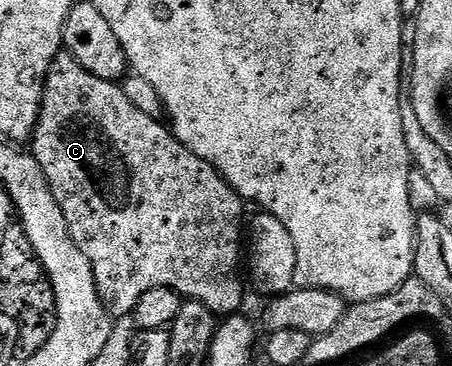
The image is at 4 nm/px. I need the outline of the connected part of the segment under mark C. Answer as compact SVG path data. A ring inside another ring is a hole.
M61 51L54 59L51 61L51 66L47 72L47 83L45 85L45 91L43 92L43 106L39 112L39 122L35 128L35 135L31 138L29 142L30 152L37 159L37 163L41 167L41 171L45 175L45 179L49 183L49 187L53 191L53 195L57 199L57 203L61 207L63 212L63 218L65 223L69 227L69 235L73 239L73 243L77 243L77 247L81 247L81 251L85 255L85 259L89 259L89 263L93 267L93 275L95 276L95 282L97 283L97 291L99 292L99 298L103 304L104 309L107 310L108 314L112 318L118 319L118 317L130 318L135 312L137 307L137 299L141 299L141 295L145 295L145 291L153 291L153 287L169 287L174 291L174 293L179 294L180 298L186 299L188 301L200 301L205 303L205 307L209 307L209 311L213 311L216 315L235 315L240 312L239 309L243 305L243 281L245 285L245 277L239 274L239 260L244 260L245 245L243 245L239 240L244 240L245 237L245 221L243 225L243 208L245 208L245 202L242 197L240 197L238 191L232 185L223 178L222 175L218 173L213 166L210 165L205 159L201 159L192 149L185 147L181 144L177 138L175 138L174 133L171 132L170 128L160 118L150 117L145 115L145 111L139 111L137 107L129 101L129 95L125 95L122 84L116 83L114 81L106 81L105 79L97 79L97 75L93 75L89 71L85 71L85 67L81 67L81 63L77 63L77 59L72 55L72 53Z

